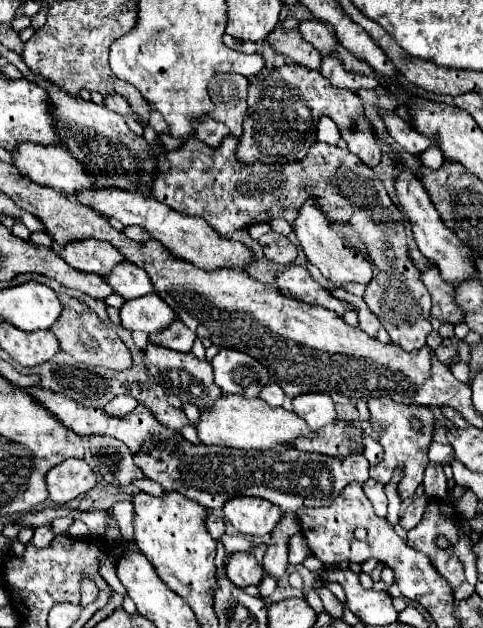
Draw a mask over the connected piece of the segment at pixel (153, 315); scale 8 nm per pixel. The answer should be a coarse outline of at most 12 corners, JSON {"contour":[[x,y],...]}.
{"contour":[[156,294],[126,300],[120,324],[154,334],[174,310]]}

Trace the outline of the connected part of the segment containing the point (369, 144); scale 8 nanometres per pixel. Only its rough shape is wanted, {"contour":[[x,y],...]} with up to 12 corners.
{"contour":[[274,68],[250,84],[236,156],[298,162],[318,120],[366,166],[382,152],[360,98],[318,70]]}

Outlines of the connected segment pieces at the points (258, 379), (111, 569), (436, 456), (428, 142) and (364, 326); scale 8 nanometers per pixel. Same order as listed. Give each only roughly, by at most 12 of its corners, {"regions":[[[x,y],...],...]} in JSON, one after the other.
{"regions":[[[222,348],[212,360],[222,392],[256,398],[268,370],[244,352]],[[107,554],[100,560],[100,575],[122,597],[127,592]],[[432,441],[429,462],[448,463],[455,459],[450,444]],[[386,114],[388,134],[416,158],[436,138],[426,138],[396,114]],[[328,288],[339,300],[358,308],[360,330],[390,343],[380,320],[368,310],[366,302],[343,289]]]}

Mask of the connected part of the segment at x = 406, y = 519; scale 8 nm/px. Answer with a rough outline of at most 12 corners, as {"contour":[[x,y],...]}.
{"contour":[[428,496],[416,498],[400,518],[406,530],[422,520]]}

